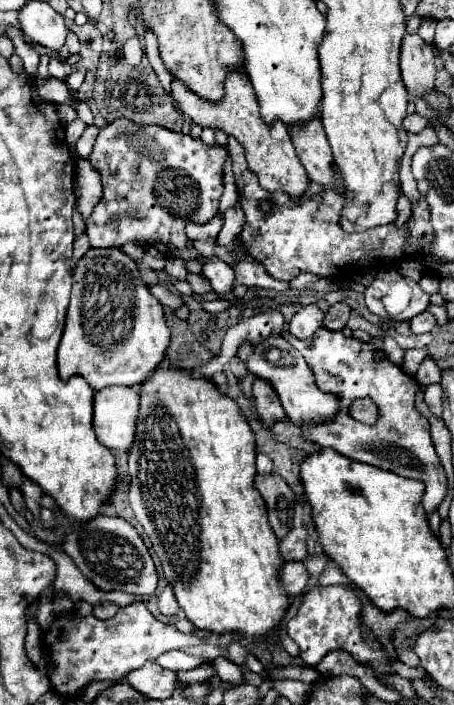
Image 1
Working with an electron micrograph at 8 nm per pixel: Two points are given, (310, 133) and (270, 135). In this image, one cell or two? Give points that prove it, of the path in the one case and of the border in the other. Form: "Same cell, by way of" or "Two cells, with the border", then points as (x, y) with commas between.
Two cells, with the border (289, 128), (288, 131), (291, 135), (293, 146), (301, 164), (303, 164), (309, 175), (310, 182)

